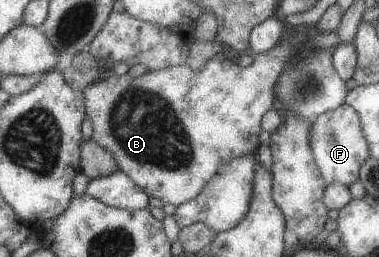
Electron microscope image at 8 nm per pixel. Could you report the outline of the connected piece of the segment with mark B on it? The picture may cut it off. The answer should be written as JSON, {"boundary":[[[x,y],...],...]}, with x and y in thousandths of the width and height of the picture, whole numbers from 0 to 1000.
{"boundary":[[[823,101],[757,105],[749,144],[707,198],[665,206],[665,249],[636,261],[615,249],[604,214],[557,222],[533,268],[507,276],[493,253],[388,276],[361,304],[335,284],[317,300],[288,296],[282,311],[245,319],[216,350],[222,440],[243,482],[237,537],[288,588],[319,658],[388,763],[433,790],[472,802],[520,763],[570,677],[583,642],[615,615],[673,603],[686,564],[683,467],[704,428],[728,416],[723,335],[734,296],[802,187],[797,163]]]}

